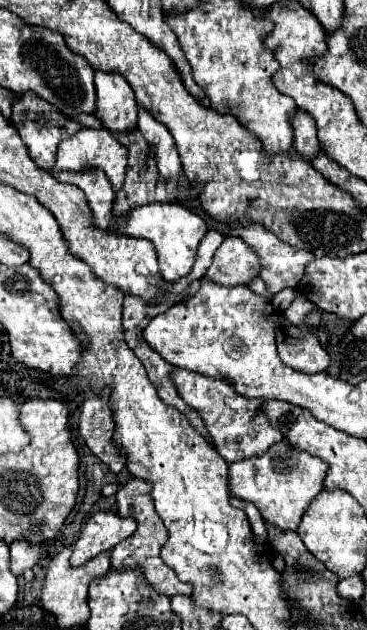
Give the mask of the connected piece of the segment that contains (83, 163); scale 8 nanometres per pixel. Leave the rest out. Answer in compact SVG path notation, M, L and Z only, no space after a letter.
M81 129L71 139L63 141L57 151L55 171L83 171L83 169L103 169L113 183L113 191L117 193L123 185L125 167L127 167L127 149L113 139L113 135L107 129Z

